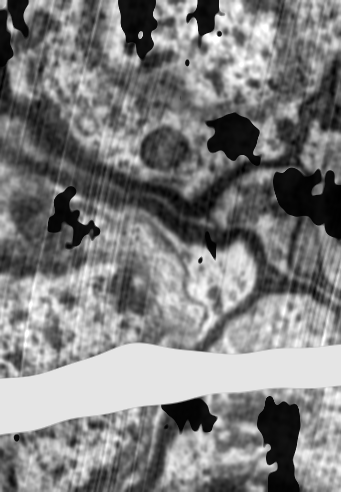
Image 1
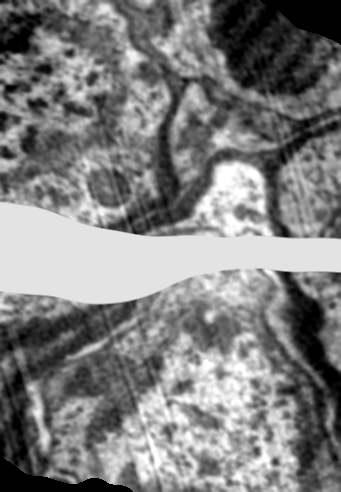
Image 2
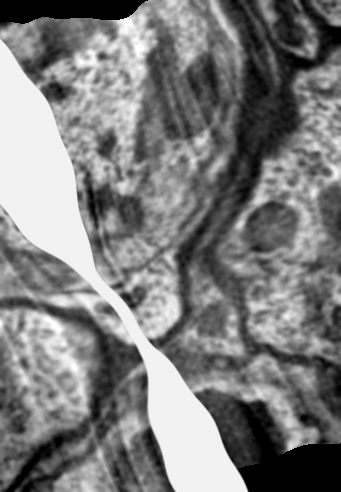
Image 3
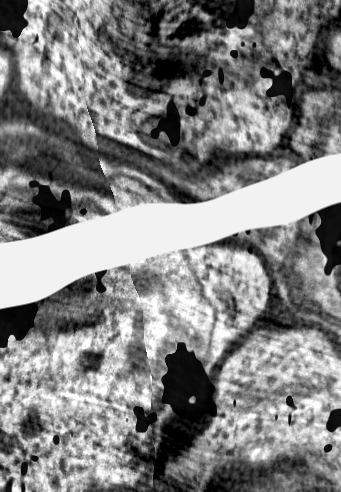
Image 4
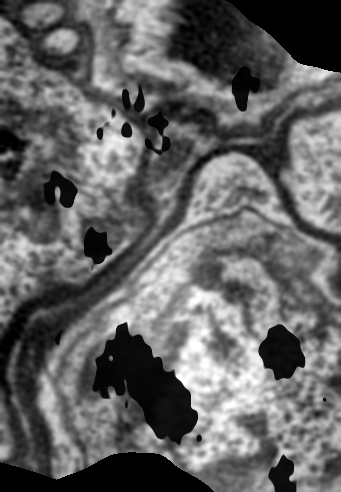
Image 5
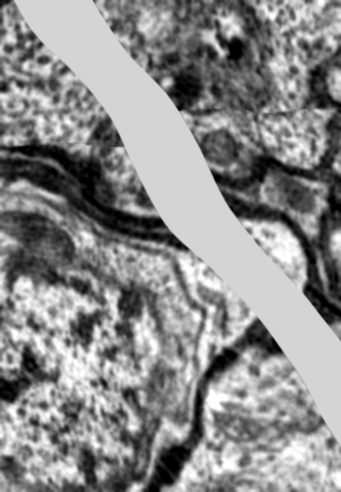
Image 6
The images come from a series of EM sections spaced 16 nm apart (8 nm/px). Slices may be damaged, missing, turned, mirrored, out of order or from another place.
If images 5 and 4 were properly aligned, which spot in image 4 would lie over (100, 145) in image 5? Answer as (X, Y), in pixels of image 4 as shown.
(251, 106)

